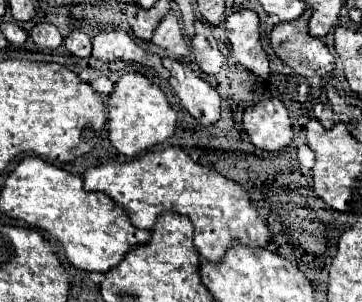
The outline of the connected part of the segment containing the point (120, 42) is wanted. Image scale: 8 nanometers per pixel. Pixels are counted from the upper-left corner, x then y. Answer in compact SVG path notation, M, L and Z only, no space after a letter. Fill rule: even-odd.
M101 31L93 37L93 57L101 61L133 61L153 67L161 77L169 77L169 71L163 67L161 57L145 51L141 45L133 41L133 37L125 31Z

